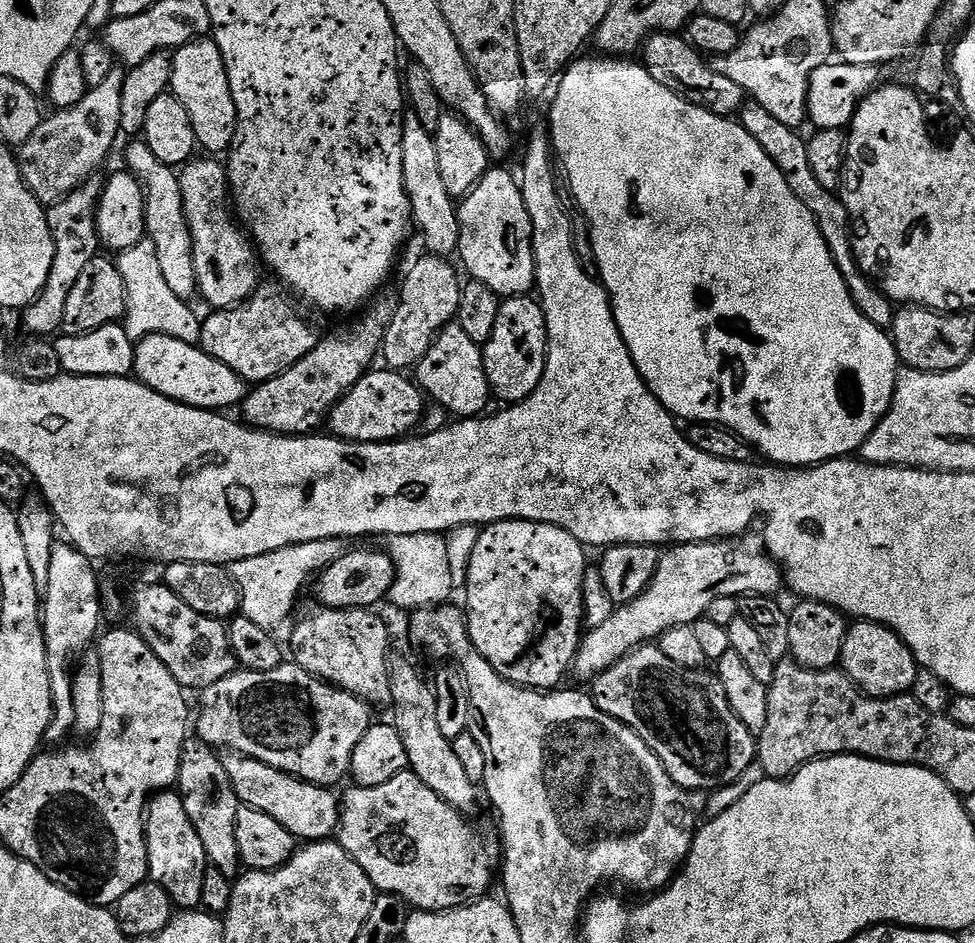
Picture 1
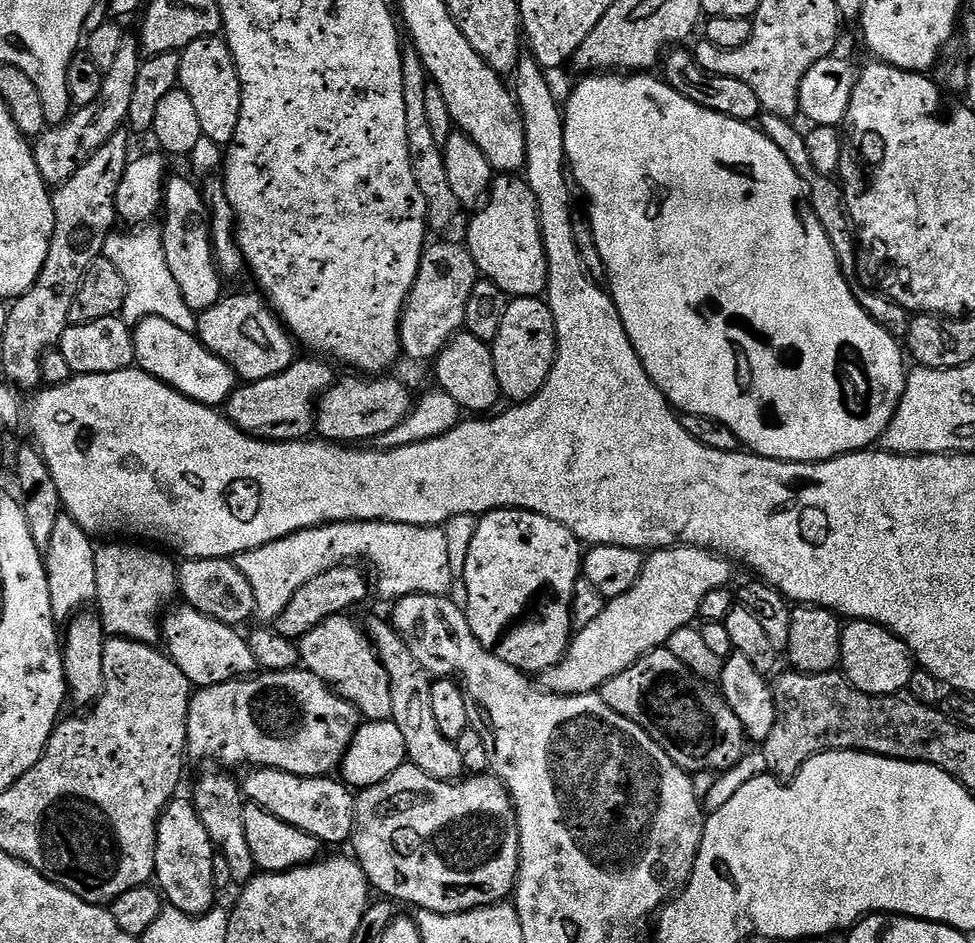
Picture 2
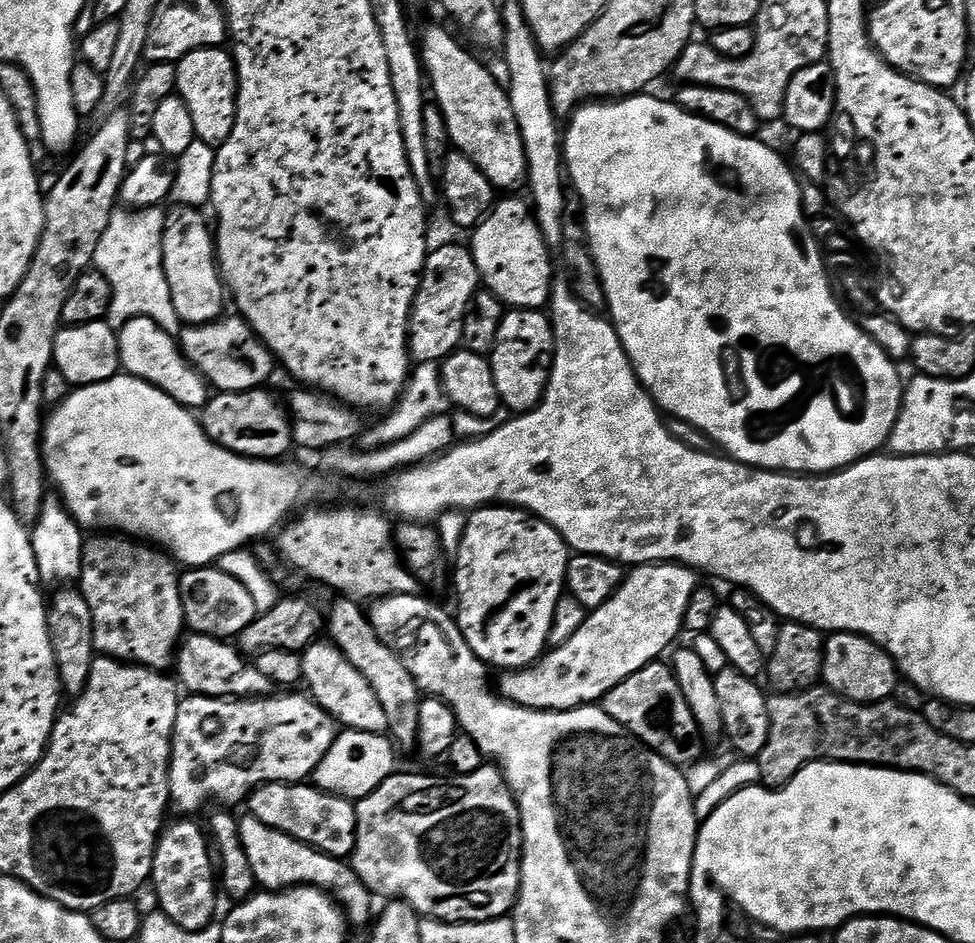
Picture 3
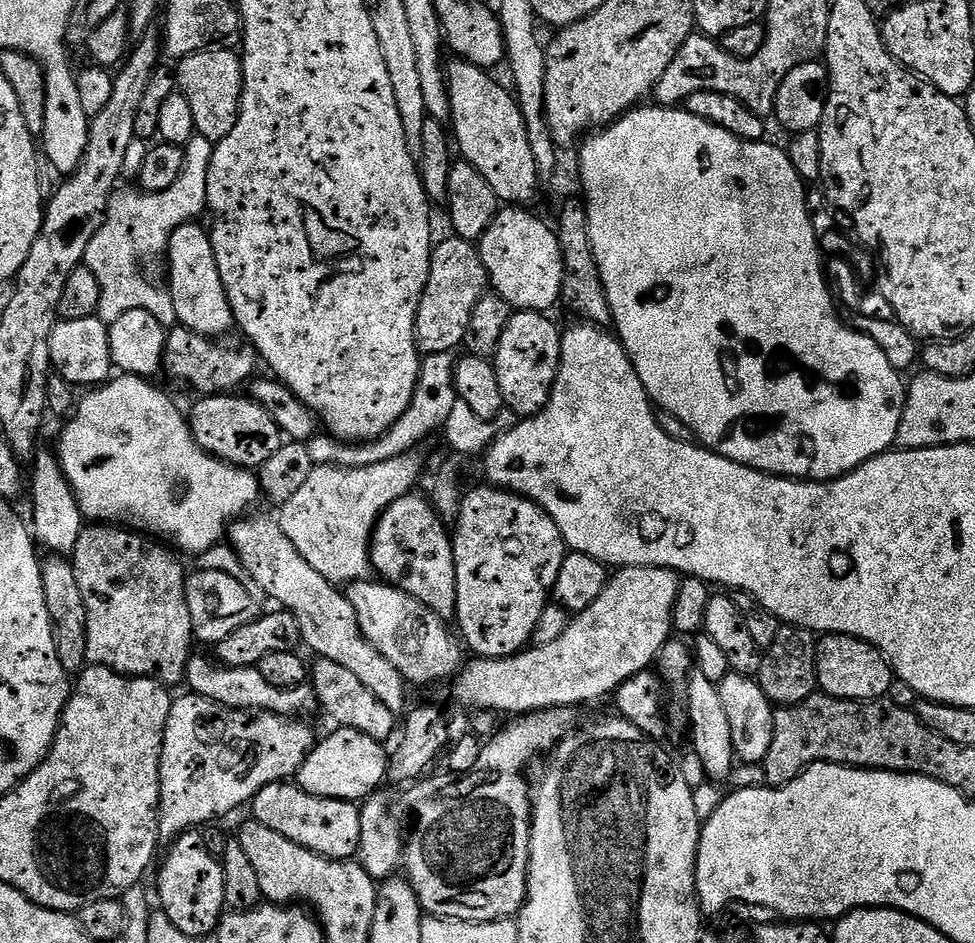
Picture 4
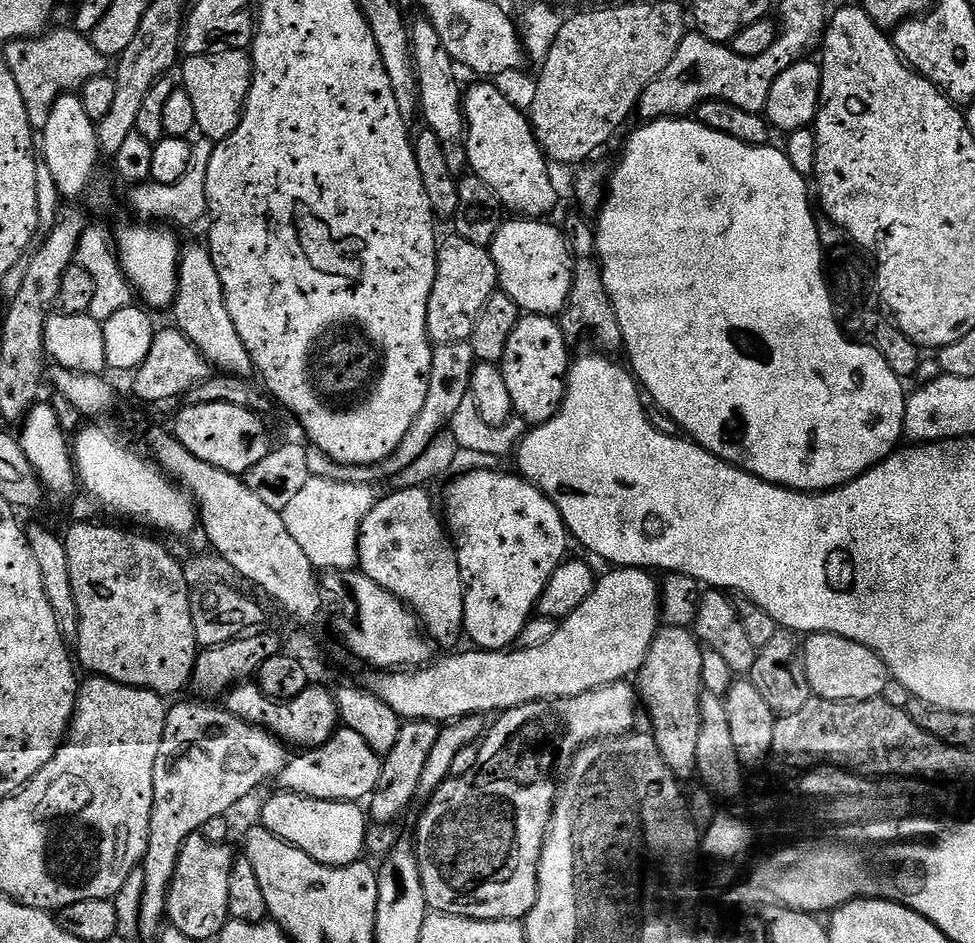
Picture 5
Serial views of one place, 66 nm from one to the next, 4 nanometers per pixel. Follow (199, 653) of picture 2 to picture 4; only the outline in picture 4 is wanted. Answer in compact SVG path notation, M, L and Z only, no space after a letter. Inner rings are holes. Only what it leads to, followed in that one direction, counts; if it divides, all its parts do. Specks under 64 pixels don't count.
M200 654L193 655L188 661L186 684L187 687L192 687L189 689L195 695L213 700L215 704L221 704L239 712L272 712L275 716L285 718L299 717L304 714L300 712L308 712L312 707L314 709L317 707L316 692L311 686L275 688L270 686L270 682L266 682L266 678L262 678L259 667L230 668L217 666L211 659L209 660Z

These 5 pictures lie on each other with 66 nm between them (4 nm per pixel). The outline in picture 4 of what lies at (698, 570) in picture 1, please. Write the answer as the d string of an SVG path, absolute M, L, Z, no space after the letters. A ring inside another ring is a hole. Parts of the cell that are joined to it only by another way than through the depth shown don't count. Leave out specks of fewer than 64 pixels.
M621 568L619 571L615 573L609 579L607 586L602 590L602 594L598 594L598 598L594 602L590 602L590 606L586 606L586 610L582 610L581 612L575 613L569 619L568 625L565 628L565 632L561 634L560 638L556 638L554 642L549 642L545 645L538 646L529 646L524 649L522 652L517 652L515 656L490 656L487 658L472 658L472 661L469 662L468 665L461 667L459 669L458 675L455 677L454 682L456 682L456 700L460 704L465 704L468 708L480 708L476 710L483 710L488 714L497 714L496 712L509 712L509 717L515 718L517 716L523 716L530 712L541 712L542 710L546 710L547 708L572 708L573 706L577 706L576 704L588 704L591 700L600 700L603 696L611 697L613 693L615 693L616 689L621 688L621 686L627 682L630 678L634 678L634 674L638 674L639 672L647 672L649 669L653 667L657 663L658 657L660 655L660 651L664 648L664 645L668 643L670 637L673 635L674 629L672 626L672 614L676 611L676 600L680 596L680 586L682 580L677 573L673 572L671 568Z

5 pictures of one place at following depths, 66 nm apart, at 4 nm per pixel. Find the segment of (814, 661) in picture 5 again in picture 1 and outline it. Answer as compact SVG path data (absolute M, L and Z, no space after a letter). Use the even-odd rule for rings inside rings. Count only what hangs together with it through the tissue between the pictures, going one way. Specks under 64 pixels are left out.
M856 620L849 627L839 667L864 695L881 698L911 693L918 671L914 654L910 646L902 642L900 635L884 624L875 624L869 620Z

